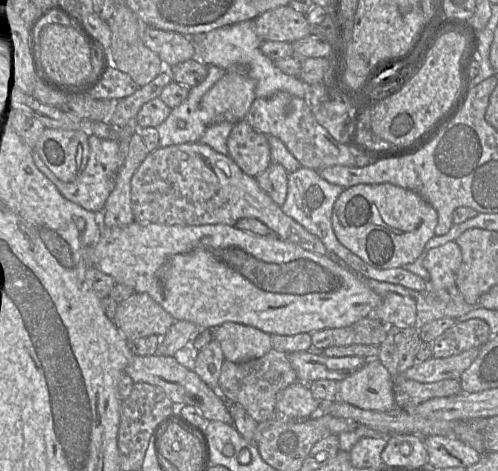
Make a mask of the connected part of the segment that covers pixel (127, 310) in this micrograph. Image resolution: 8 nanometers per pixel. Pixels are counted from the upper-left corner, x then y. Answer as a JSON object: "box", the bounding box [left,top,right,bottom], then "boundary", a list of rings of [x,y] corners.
{"box":[113,292,174,341],"boundary":[[[137,292],[118,304],[113,319],[128,341],[151,335],[164,336],[174,321],[150,295]]]}

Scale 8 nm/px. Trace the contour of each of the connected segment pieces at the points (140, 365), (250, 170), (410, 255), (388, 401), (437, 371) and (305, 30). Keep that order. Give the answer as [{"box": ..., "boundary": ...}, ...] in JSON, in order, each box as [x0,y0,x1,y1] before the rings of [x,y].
[{"box":[124,355,232,424],"boundary":[[[133,355],[124,373],[129,375],[134,383],[143,382],[161,388],[175,405],[190,405],[195,407],[209,421],[232,424],[228,403],[218,390],[208,387],[193,370],[181,365],[173,356]]]},{"box":[227,120,271,177],"boundary":[[[244,120],[234,124],[227,147],[228,156],[249,176],[256,177],[271,163],[267,136]]]},{"box":[332,183,436,269],"boundary":[[[391,183],[357,184],[345,188],[332,210],[332,228],[338,241],[368,265],[378,269],[404,267],[413,263],[426,243],[435,236],[436,210],[416,192]]]},{"box":[337,359,396,410],"boundary":[[[378,359],[367,360],[363,367],[339,382],[337,399],[362,410],[392,410],[396,408],[393,377]]]},{"box":[401,347,481,383],"boundary":[[[476,347],[458,355],[446,358],[432,357],[423,362],[416,362],[401,375],[420,383],[434,383],[445,379],[459,380],[462,373],[476,359],[480,350],[481,347]]]},{"box":[254,6,309,43],"boundary":[[[290,6],[268,10],[254,19],[254,32],[262,41],[292,43],[309,33],[309,23],[304,14]]]}]

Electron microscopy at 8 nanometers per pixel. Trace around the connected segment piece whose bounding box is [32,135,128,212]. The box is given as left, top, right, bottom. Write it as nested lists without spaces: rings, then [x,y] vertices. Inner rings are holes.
[[[95,135],[88,138],[90,154],[85,169],[72,182],[61,181],[44,163],[36,148],[32,149],[32,157],[37,168],[57,187],[59,192],[68,200],[79,204],[91,212],[99,212],[105,207],[110,193],[115,188],[117,175],[125,161],[128,146],[121,147],[116,140],[102,139]]]

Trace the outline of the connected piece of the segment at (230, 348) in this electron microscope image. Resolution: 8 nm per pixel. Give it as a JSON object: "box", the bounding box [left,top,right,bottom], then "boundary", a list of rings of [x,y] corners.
{"box":[210,322,272,363],"boundary":[[[225,322],[210,330],[224,358],[233,363],[260,358],[272,349],[271,335],[252,326]]]}

